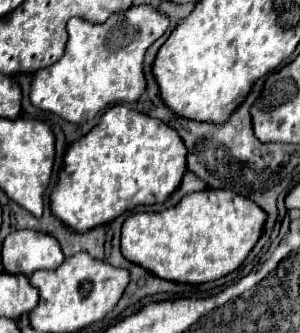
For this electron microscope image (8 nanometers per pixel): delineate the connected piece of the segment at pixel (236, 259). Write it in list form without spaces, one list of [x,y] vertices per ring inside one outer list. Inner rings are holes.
[[[206,188],[200,192],[186,194],[176,206],[168,210],[140,212],[128,216],[128,220],[122,226],[122,254],[130,262],[136,262],[142,268],[150,270],[152,274],[156,274],[158,278],[184,284],[204,284],[234,272],[246,260],[246,256],[262,236],[264,224],[266,224],[266,212],[248,198],[232,190]]]

